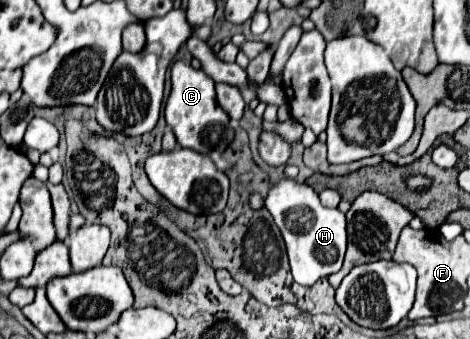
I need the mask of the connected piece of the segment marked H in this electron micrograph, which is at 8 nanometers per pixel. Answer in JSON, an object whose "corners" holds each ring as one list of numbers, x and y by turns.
{"corners":[[281,178,277,184,273,184,265,196,265,208,271,212,277,228,281,230,281,236,285,240,287,258,291,266,291,276,301,286,313,286,319,278,329,276,333,272,341,270,343,254,347,246,347,232,345,232,345,214,337,208,325,208,319,202,319,194,305,182,297,182,291,178]]}

